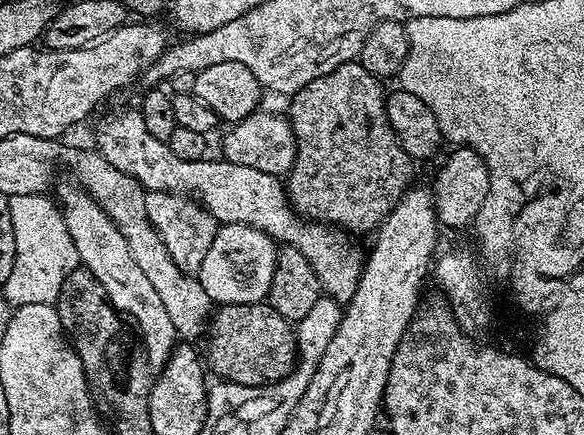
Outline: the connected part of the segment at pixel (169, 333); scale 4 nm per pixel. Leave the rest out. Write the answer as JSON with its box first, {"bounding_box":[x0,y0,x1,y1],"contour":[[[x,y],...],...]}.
{"bounding_box":[57,179,179,373],"contour":[[[67,179],[58,187],[57,195],[80,264],[103,285],[109,303],[130,320],[135,319],[134,324],[147,353],[149,367],[155,373],[163,371],[179,336],[155,285],[151,284],[143,269],[136,264],[134,254],[118,227],[79,183]]]}

